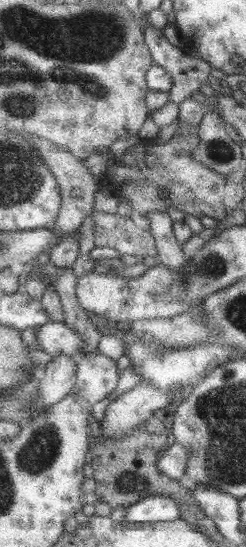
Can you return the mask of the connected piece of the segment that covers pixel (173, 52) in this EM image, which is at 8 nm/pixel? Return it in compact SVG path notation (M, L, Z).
M146 23L143 39L148 46L153 64L162 67L170 78L172 87L168 89L168 101L179 105L182 100L198 91L207 91L207 80L213 74L211 66L198 57L190 57L181 49L170 45L163 37L161 29Z

